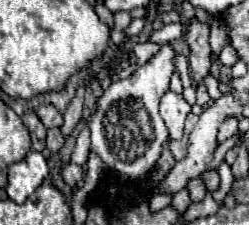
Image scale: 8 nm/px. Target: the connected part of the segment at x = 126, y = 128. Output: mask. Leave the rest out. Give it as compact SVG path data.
M164 44L162 50L144 66L140 66L130 78L110 84L102 98L96 114L90 120L92 150L100 154L104 164L128 180L144 180L152 172L154 164L164 152L164 142L170 138L164 120L158 114L158 102L168 90L170 76L174 72L174 50Z

